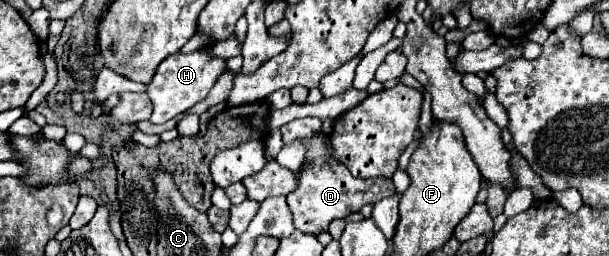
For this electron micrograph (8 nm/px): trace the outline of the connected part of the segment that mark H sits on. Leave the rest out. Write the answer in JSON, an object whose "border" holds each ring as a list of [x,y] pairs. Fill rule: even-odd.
{"border":[[[196,50],[192,54],[172,54],[168,56],[156,70],[152,82],[148,84],[148,96],[154,104],[154,114],[150,118],[150,122],[154,124],[163,124],[170,119],[186,112],[190,106],[194,106],[196,102],[204,100],[206,94],[210,92],[210,88],[216,84],[218,76],[226,70],[224,60],[212,58],[210,50]]]}

